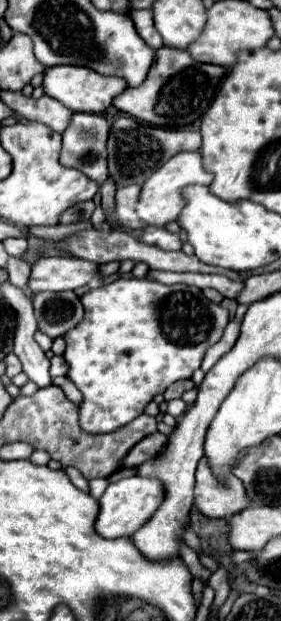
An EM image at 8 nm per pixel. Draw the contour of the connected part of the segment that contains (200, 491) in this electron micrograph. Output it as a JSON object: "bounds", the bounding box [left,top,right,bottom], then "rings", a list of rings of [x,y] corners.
{"bounds":[194,457,248,519],"rings":[[[202,457],[196,469],[194,503],[198,511],[202,511],[202,515],[218,519],[218,517],[228,517],[246,509],[248,497],[244,493],[240,479],[232,477],[232,485],[224,487],[224,483],[212,475],[208,459]]]}

